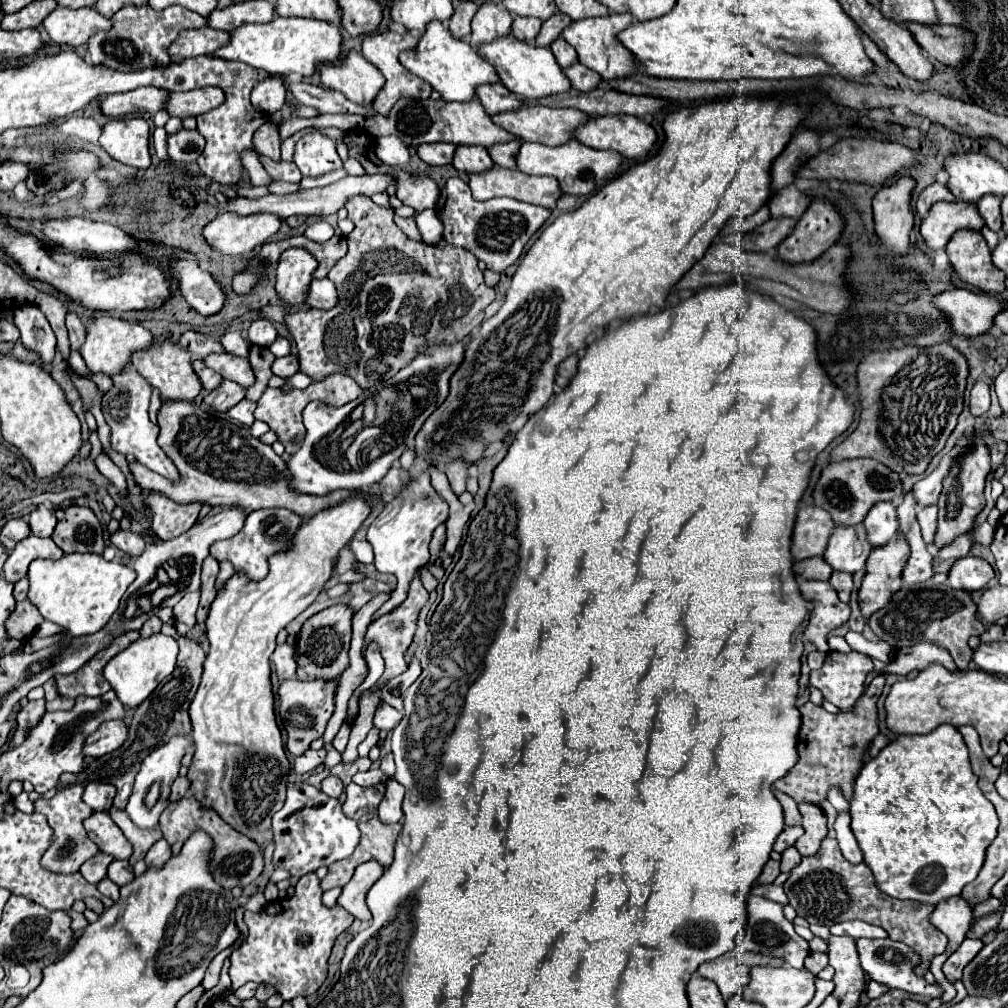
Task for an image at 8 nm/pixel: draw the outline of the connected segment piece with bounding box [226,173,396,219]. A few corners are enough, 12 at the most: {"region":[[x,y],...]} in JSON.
{"region":[[390,173],[344,177],[318,189],[228,199],[238,215],[326,217],[354,195],[396,185]]}

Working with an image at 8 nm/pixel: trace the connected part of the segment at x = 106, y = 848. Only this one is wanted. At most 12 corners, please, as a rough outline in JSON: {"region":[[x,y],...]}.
{"region":[[94,811],[84,829],[102,853],[130,859],[132,845],[108,813]]}

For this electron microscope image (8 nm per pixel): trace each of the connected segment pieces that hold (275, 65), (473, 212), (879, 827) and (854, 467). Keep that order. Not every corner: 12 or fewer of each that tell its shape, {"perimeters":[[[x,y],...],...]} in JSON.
{"perimeters":[[[316,19],[246,23],[214,55],[266,73],[336,63],[342,29]],[[448,179],[444,239],[494,273],[520,257],[552,211],[518,199],[476,201]],[[954,725],[900,735],[854,783],[882,893],[938,905],[998,815]],[[872,459],[830,463],[812,491],[834,525],[896,501],[900,477]]]}

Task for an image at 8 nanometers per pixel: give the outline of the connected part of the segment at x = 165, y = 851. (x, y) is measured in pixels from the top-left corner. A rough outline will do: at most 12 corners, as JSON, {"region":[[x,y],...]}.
{"region":[[164,839],[152,845],[144,861],[148,867],[162,867],[170,857]]}

